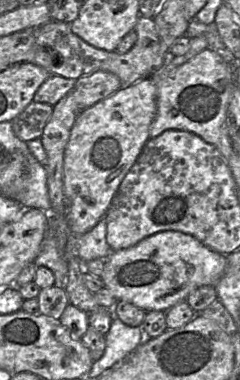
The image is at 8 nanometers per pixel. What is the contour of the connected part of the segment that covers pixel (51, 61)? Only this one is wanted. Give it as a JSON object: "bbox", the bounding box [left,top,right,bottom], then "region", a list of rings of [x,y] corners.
{"bbox":[32,16,169,86],"region":[[[139,16],[134,28],[137,40],[124,54],[117,51],[98,49],[73,33],[71,24],[57,20],[36,27],[34,57],[32,63],[46,69],[51,75],[59,75],[74,80],[97,71],[107,71],[118,76],[123,86],[135,84],[152,77],[169,59],[169,50],[162,44],[152,18]]]}

